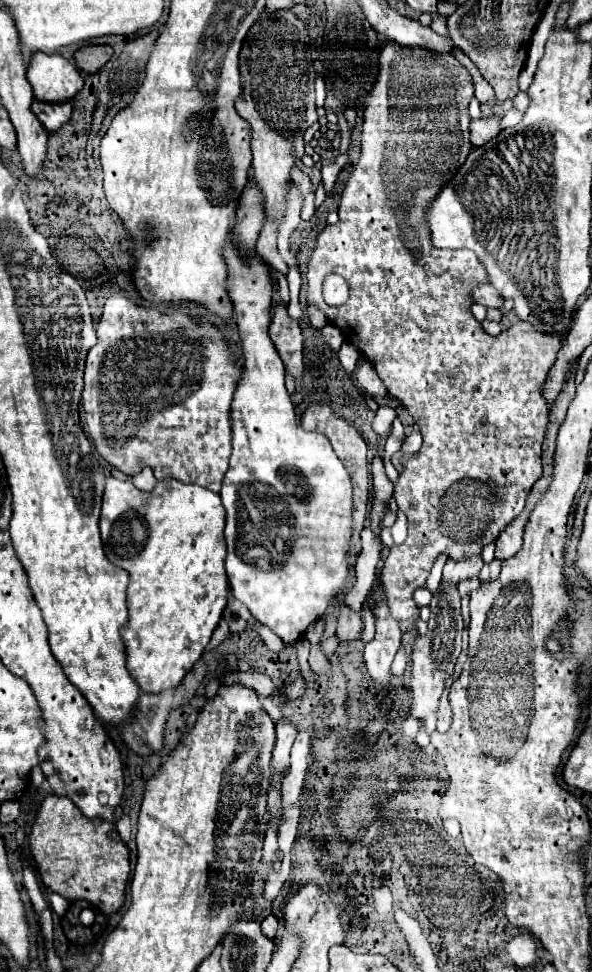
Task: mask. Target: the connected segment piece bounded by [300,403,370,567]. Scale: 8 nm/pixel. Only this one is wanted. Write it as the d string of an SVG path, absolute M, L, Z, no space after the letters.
M316 403L312 407L308 407L304 413L302 413L302 419L300 419L300 425L302 429L306 431L318 431L322 435L326 435L336 451L336 455L340 457L340 461L344 463L344 467L348 469L350 477L352 477L352 485L354 485L354 531L352 531L352 539L350 539L350 555L348 555L348 563L350 567L354 567L356 559L358 559L358 551L362 551L360 547L360 533L366 525L366 517L368 517L368 501L370 501L370 477L368 477L368 461L366 461L366 443L362 439L362 435L352 427L348 425L344 419L340 419L328 405L324 403Z

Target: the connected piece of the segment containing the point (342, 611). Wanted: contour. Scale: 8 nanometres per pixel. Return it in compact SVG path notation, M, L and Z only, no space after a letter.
M336 603L338 605L338 637L342 641L350 641L350 639L358 639L362 633L362 619L358 613L350 611L344 603Z

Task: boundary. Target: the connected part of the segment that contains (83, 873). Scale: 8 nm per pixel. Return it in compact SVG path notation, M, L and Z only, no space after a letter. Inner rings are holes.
M50 795L42 801L36 813L36 821L30 833L30 851L42 883L64 899L78 901L72 903L62 917L62 929L68 941L84 949L92 949L100 939L104 941L106 935L114 929L112 921L106 915L116 913L124 905L126 881L130 875L128 847L120 839L114 823L86 819L70 799ZM86 901L96 907L96 921L92 927L84 927L80 923L80 911L88 907Z

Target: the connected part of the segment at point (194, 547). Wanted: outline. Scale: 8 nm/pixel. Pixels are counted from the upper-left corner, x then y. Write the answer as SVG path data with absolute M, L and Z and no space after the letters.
M106 479L100 531L106 557L128 571L128 623L120 629L126 647L126 667L140 691L162 693L180 685L184 675L204 653L228 601L228 577L224 569L224 507L220 495L198 485L184 485L176 479L158 481L156 489L144 493L130 481Z

